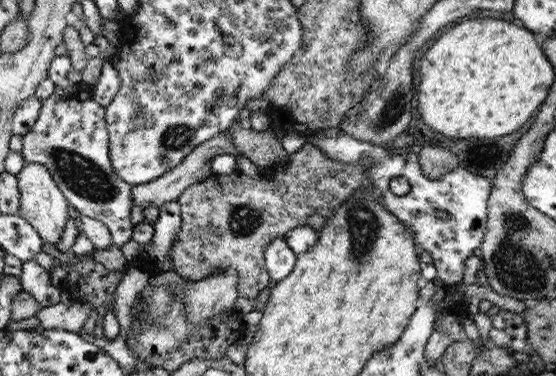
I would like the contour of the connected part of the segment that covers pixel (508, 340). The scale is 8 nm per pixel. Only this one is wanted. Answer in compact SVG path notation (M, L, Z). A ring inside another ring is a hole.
M509 310L498 311L489 337L497 346L501 346L509 353L528 350L527 325L518 313Z

